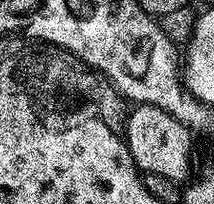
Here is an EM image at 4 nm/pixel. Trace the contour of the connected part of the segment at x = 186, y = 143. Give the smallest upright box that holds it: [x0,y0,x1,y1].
[125,103,193,184]

